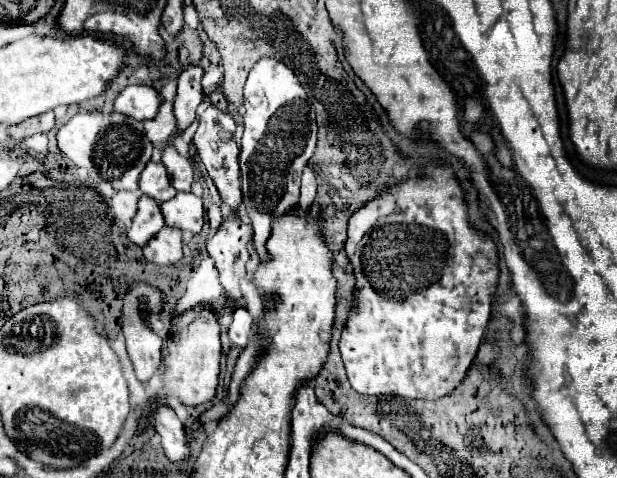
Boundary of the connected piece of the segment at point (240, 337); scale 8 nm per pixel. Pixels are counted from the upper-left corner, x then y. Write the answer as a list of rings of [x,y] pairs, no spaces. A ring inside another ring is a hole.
[[[236,308],[232,314],[232,324],[228,328],[230,342],[238,348],[246,348],[252,332],[252,324],[254,324],[254,318],[250,316],[250,312],[246,308]]]

